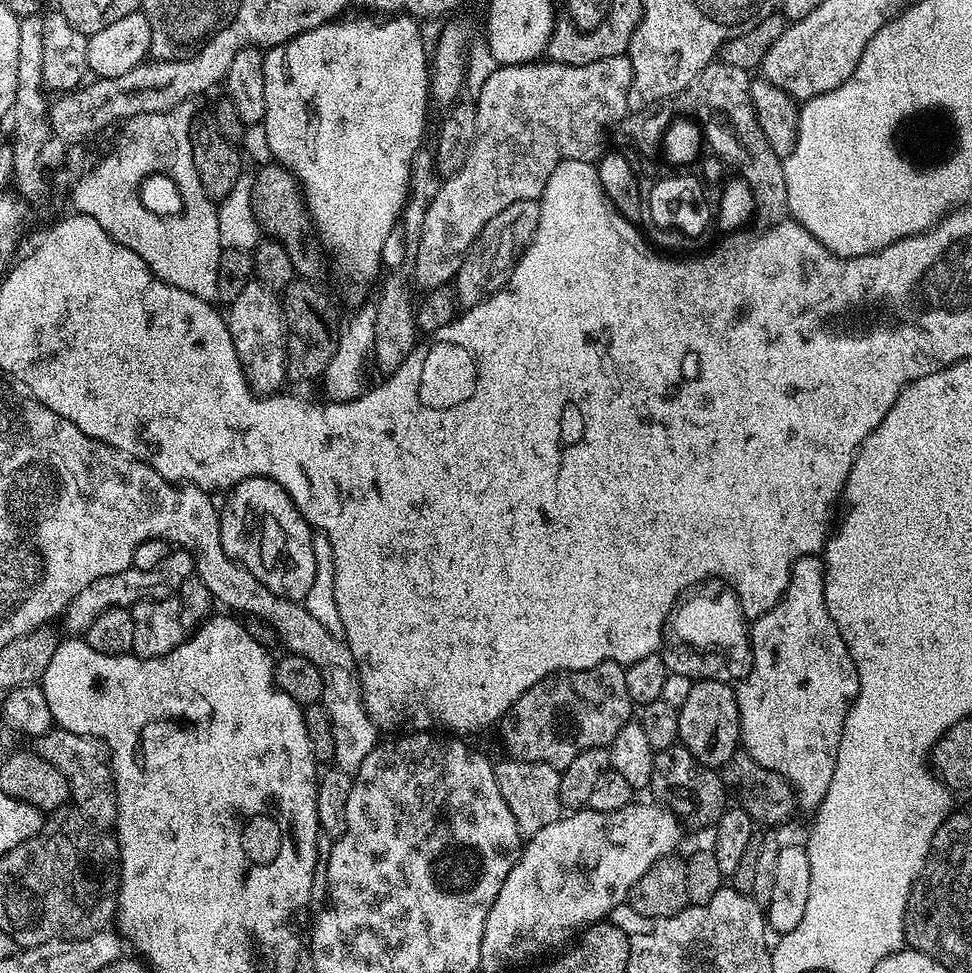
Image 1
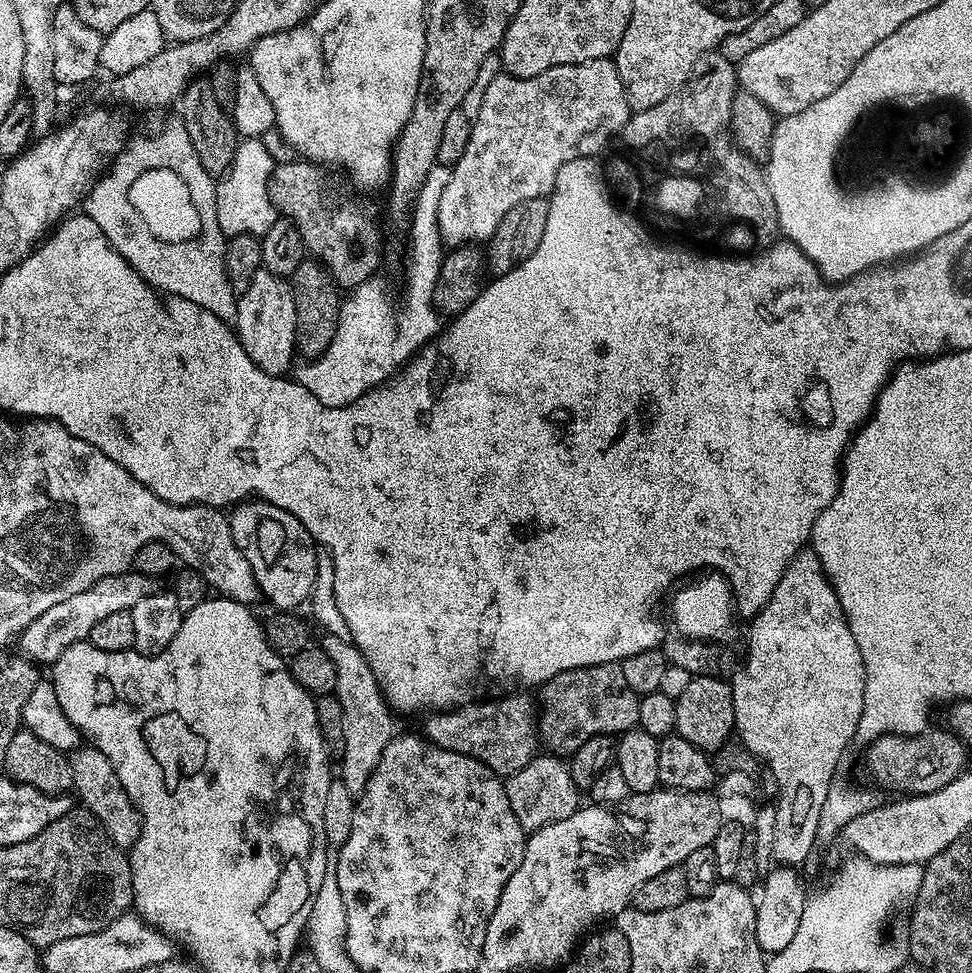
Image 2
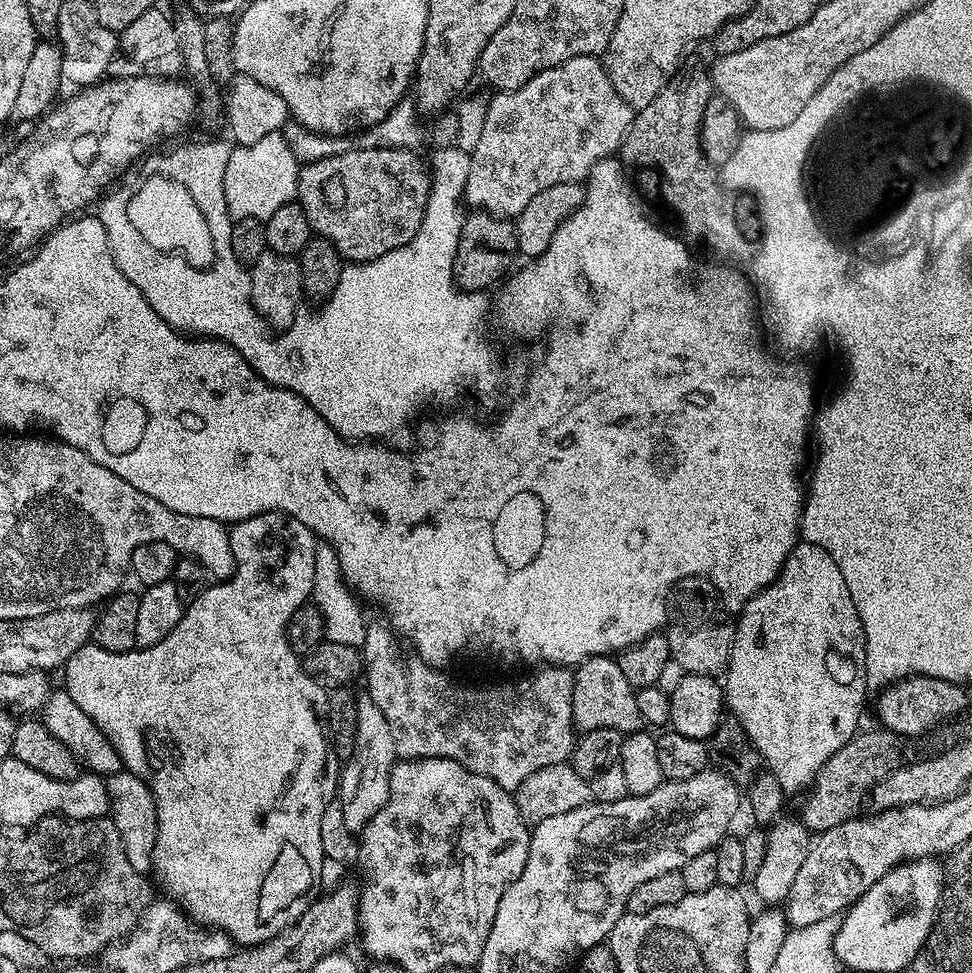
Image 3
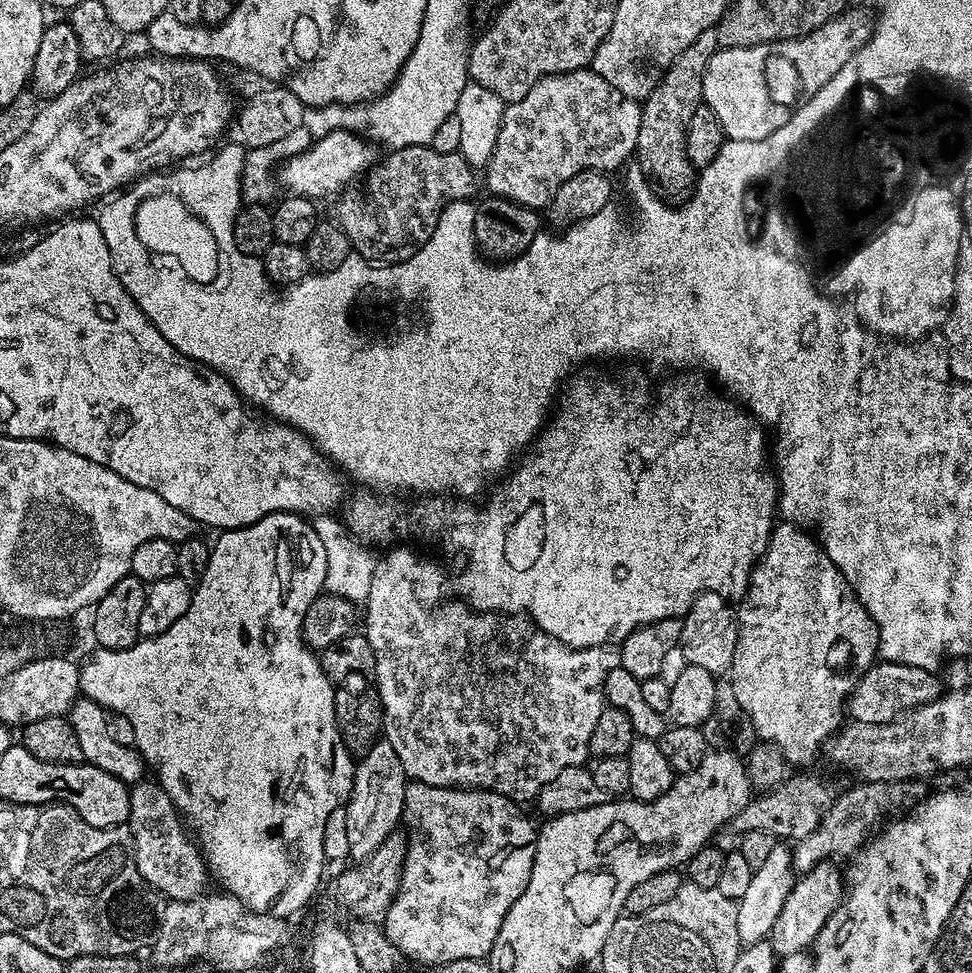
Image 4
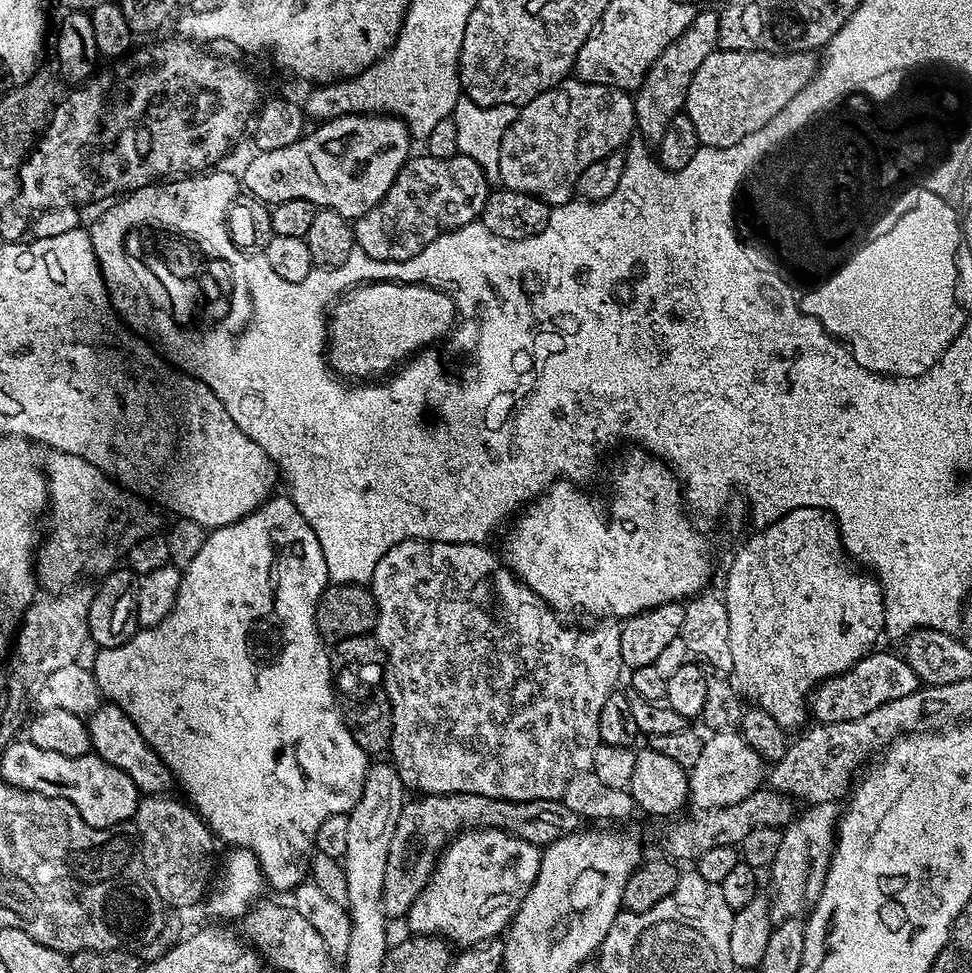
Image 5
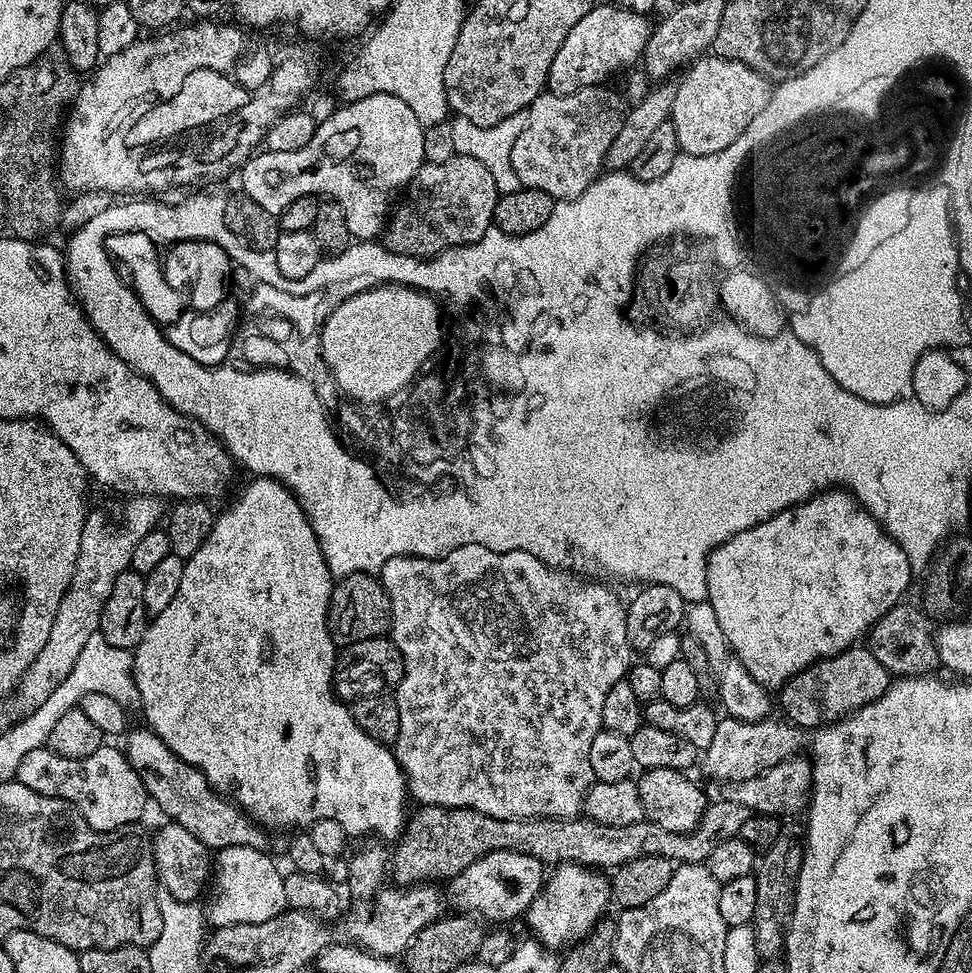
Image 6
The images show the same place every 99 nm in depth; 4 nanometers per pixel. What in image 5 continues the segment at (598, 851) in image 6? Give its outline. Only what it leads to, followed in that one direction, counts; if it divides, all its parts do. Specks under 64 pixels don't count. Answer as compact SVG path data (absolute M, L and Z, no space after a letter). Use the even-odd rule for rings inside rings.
M752 790L749 796L741 800L726 802L720 808L711 808L705 812L697 811L696 816L688 816L685 820L677 819L660 836L660 848L665 857L673 861L688 860L694 862L702 858L702 854L714 850L714 846L739 846L742 838L750 834L758 826L770 826L781 830L788 827L797 815L798 808L791 796L784 796L780 792ZM423 794L409 799L402 806L398 814L398 826L394 826L394 838L390 838L390 854L386 854L386 878L384 879L384 915L407 917L410 906L422 894L426 882L432 877L436 863L445 848L465 830L476 828L497 828L502 832L509 832L511 836L522 838L526 842L537 846L547 846L558 838L569 836L581 831L582 821L570 806L566 806L563 799L559 800L499 800L486 798L482 794L442 794L441 796L426 796Z

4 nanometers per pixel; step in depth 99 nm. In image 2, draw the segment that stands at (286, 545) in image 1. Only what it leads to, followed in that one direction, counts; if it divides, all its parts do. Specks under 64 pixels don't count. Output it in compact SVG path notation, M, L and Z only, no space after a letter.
M253 498L247 502L241 502L231 509L230 523L234 542L248 555L250 566L255 570L256 587L262 590L263 599L265 601L268 599L273 604L271 606L273 609L296 606L292 604L300 604L303 600L305 603L306 598L311 597L314 575L314 541L311 534L304 530L302 522L298 522L298 518L294 518L294 514L273 504L268 504L265 500Z

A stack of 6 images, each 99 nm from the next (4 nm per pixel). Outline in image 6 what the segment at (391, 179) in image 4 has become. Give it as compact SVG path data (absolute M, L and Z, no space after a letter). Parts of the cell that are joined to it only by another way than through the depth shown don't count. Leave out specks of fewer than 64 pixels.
M456 155L450 158L450 162L437 164L425 162L407 184L402 196L404 201L400 200L395 205L383 229L382 243L394 254L417 258L431 258L439 256L448 248L461 248L467 244L473 244L482 238L482 234L486 234L488 228L493 227L494 210L500 197L499 190L495 188L493 175L477 158Z

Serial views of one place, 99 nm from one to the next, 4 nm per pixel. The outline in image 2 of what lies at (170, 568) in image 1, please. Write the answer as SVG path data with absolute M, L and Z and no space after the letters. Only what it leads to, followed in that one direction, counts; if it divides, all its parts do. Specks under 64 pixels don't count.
M135 570L102 578L94 582L90 590L82 590L82 594L65 598L64 601L50 606L50 610L38 614L38 618L34 618L34 622L30 622L30 626L26 626L26 630L22 630L19 634L19 655L37 666L51 666L67 648L85 643L90 630L94 630L94 626L102 622L102 618L115 614L117 610L130 610L134 602L150 598L150 594L161 591L161 588L161 581L157 577L147 576Z

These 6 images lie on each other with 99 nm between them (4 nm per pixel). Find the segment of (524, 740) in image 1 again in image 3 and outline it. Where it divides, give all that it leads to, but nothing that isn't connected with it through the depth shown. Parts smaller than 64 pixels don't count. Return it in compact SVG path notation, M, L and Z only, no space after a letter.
M611 655L591 656L575 669L572 681L572 723L581 733L595 728L613 728L627 734L645 727L642 713L638 710L636 689L626 682L622 666Z

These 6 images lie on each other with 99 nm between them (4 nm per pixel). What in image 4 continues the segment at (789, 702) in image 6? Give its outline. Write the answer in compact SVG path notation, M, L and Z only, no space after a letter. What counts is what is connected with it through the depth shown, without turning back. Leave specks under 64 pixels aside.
M886 660L873 663L866 674L862 674L862 678L848 695L846 712L858 724L885 724L897 720L919 704L929 704L931 700L937 700L941 694L942 680L933 669Z

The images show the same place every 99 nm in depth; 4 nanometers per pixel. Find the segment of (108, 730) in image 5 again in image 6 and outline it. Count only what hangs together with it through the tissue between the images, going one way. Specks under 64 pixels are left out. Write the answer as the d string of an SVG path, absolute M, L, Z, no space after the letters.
M134 728L123 737L122 751L130 766L134 766L138 778L142 778L142 786L148 791L149 801L153 805L157 804L168 815L165 817L171 823L181 824L190 830L190 834L194 834L194 838L198 838L198 842L210 850L226 846L269 847L269 833L240 805L233 804L229 797L214 791L199 768L182 762L182 758L178 758L178 754L174 754L174 750L170 750L170 746L166 746L166 742L162 742L162 738L158 738L158 734L154 734L151 728Z

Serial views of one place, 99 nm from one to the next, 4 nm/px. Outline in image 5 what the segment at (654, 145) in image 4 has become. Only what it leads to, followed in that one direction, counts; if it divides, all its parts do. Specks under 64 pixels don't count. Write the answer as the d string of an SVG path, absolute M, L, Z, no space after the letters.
M697 11L694 22L690 22L690 26L686 26L686 30L682 30L682 34L678 38L674 38L674 42L670 42L670 46L666 46L666 50L662 50L662 54L658 54L654 66L650 66L646 78L640 87L635 89L636 128L645 141L658 142L666 134L666 126L670 126L672 119L684 112L686 94L690 90L690 82L694 82L694 74L698 74L698 66L702 66L702 62L706 62L706 58L710 58L710 54L717 51L719 21L719 11Z

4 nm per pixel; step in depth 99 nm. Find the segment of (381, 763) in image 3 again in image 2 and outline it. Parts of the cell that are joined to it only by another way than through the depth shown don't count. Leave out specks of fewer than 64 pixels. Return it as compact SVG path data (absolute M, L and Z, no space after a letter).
M325 635L323 639L324 653L328 655L330 662L334 662L336 671L334 695L338 698L338 702L342 702L342 714L346 722L346 750L338 760L340 764L338 776L353 794L359 794L370 782L370 774L374 774L374 766L378 766L382 750L386 750L386 746L392 740L393 713L388 707L384 693L380 691L380 682L376 679L374 670L370 670L366 658L357 650L355 644L351 640L329 635Z

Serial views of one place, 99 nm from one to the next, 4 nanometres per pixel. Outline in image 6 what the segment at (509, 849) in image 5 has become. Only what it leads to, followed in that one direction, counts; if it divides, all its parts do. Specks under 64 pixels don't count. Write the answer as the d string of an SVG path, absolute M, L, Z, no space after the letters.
M498 850L478 858L478 862L470 862L470 866L466 866L466 870L462 870L462 874L452 877L450 881L452 896L450 892L450 900L451 903L453 900L460 907L457 909L461 913L471 914L481 921L500 920L496 922L508 922L504 920L512 920L515 916L523 917L527 913L528 908L534 902L534 898L540 893L540 889L544 887L545 879L546 868L538 858L527 856L526 854L518 854L517 852Z

